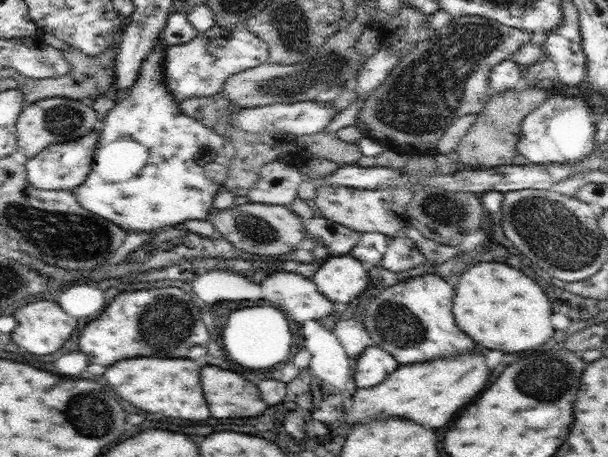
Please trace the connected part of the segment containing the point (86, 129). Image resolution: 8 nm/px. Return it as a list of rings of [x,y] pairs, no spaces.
[[[66,97],[37,100],[30,105],[25,105],[19,114],[16,123],[17,151],[20,151],[29,159],[52,144],[70,142],[81,136],[86,136],[95,129],[100,130],[101,127],[102,121],[99,120],[89,101]]]

